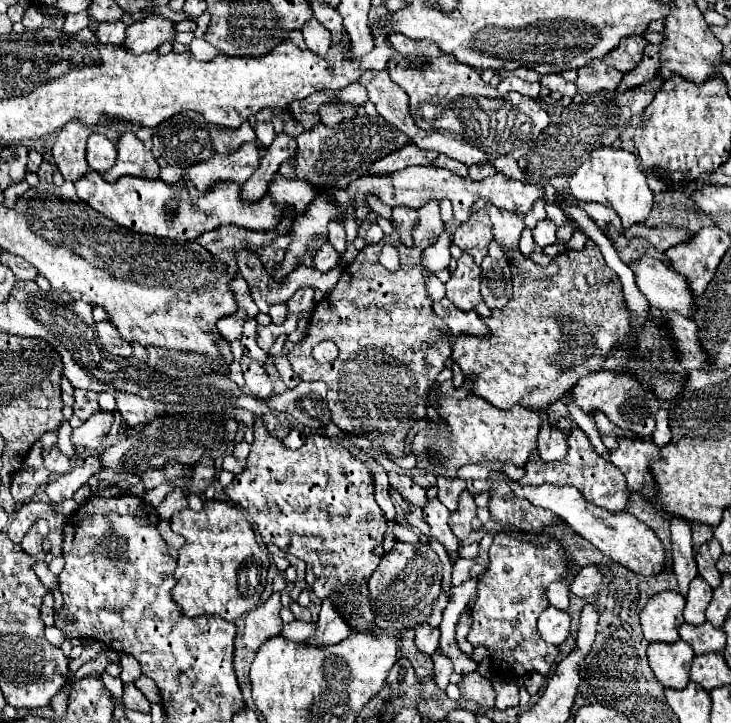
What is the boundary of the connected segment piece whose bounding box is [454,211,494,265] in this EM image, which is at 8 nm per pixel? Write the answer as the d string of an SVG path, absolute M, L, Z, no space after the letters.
M482 211L476 213L476 215L472 215L472 217L470 217L466 223L462 223L462 225L456 229L456 233L454 233L454 243L456 243L460 249L468 251L478 265L482 263L482 257L486 255L488 245L490 245L492 239L494 239L494 235L492 235L492 225L490 225L490 221L486 219L486 215L482 215Z

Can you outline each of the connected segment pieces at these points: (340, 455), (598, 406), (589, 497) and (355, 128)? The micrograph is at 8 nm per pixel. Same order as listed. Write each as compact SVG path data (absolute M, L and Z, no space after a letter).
M256 417L254 443L246 459L246 469L234 477L224 493L234 507L246 509L250 523L264 543L274 543L306 563L306 583L318 599L332 599L354 631L370 629L374 615L368 603L368 577L380 563L380 557L372 551L382 545L388 527L382 509L374 501L372 473L362 461L354 459L340 441L322 433L312 433L300 449L290 449L268 433L262 419Z
M598 371L598 373L590 373L582 379L578 379L578 383L558 401L554 401L548 407L548 419L552 423L552 427L556 427L554 423L558 423L560 419L570 419L568 407L566 403L572 401L576 403L592 421L594 421L594 413L602 411L606 413L606 417L620 429L630 429L640 437L650 437L652 429L654 429L654 415L660 409L660 401L654 397L654 393L646 387L642 387L636 379L622 375L618 371Z
M572 427L572 435L570 435L570 451L566 455L566 459L556 461L556 463L546 463L538 457L538 453L534 451L532 457L526 463L526 477L522 481L518 481L520 485L542 485L542 483L556 483L556 485L574 485L582 491L582 495L586 497L586 501L600 505L604 509L610 511L622 511L628 499L628 489L626 481L622 473L604 457L600 457L596 453L596 449L592 447L592 443L588 441L588 437L578 429Z
M356 115L354 119L342 121L332 127L318 123L310 131L300 133L296 141L298 151L294 163L294 177L312 181L312 185L316 185L318 189L322 187L346 189L348 183L362 177L374 161L412 143L404 133L400 133L400 129L392 129L392 125L388 125L388 121L384 121L382 117L368 115Z

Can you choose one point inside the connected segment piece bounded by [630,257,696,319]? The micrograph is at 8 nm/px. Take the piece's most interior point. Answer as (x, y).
(668, 291)

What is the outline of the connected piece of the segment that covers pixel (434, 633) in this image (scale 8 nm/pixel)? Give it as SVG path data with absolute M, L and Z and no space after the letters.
M420 623L416 625L416 647L426 653L432 655L438 649L438 641L440 641L440 629L430 627L428 623Z

